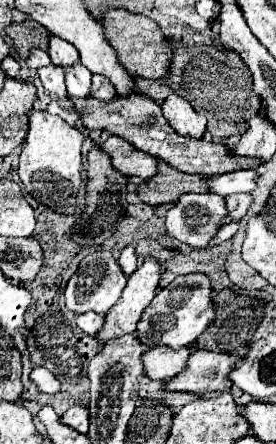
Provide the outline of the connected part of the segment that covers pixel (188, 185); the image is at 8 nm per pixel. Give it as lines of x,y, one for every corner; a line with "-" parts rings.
160,162
158,174
138,188
140,200
152,206
176,202
186,192
206,192
206,176
184,174
170,164

